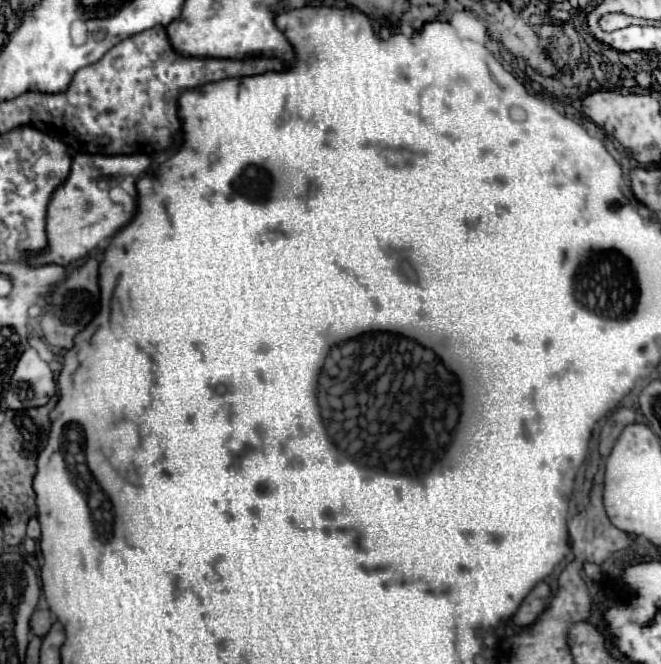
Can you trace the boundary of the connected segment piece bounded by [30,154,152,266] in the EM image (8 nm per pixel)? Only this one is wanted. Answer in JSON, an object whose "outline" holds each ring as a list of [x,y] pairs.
{"outline":[[[76,154],[66,184],[58,186],[48,204],[48,250],[40,256],[30,258],[32,266],[42,264],[70,264],[84,258],[90,250],[98,246],[102,238],[114,236],[120,228],[130,222],[130,214],[124,212],[122,204],[112,202],[110,194],[98,188],[98,178],[118,178],[136,176],[152,166],[152,158],[144,154],[134,156],[100,156],[100,154]]]}

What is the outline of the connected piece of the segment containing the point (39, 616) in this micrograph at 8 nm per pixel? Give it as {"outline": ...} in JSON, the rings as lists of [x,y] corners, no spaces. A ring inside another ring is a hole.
{"outline":[[[36,610],[34,614],[32,614],[32,618],[30,618],[30,628],[32,628],[32,632],[36,634],[36,636],[44,636],[48,630],[50,630],[50,626],[52,626],[52,612],[50,610]]]}

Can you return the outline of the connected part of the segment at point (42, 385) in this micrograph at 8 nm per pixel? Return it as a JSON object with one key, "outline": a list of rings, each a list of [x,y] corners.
{"outline":[[[26,348],[16,364],[6,394],[10,410],[24,410],[44,406],[56,394],[56,380],[50,366],[38,356],[34,348]]]}

